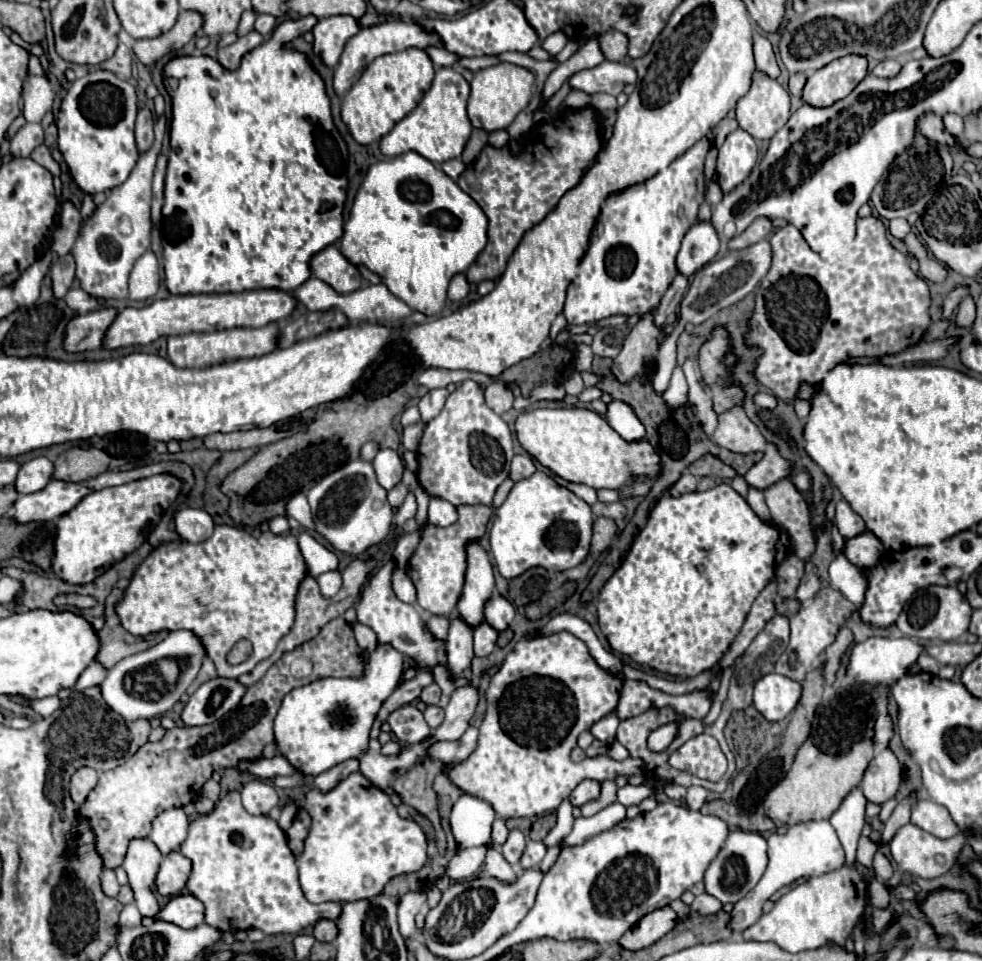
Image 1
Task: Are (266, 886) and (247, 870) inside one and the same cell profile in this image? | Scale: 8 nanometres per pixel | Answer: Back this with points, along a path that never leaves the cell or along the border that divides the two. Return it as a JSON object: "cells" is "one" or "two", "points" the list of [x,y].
{"cells":"one","points":[[257,866],[248,861]]}

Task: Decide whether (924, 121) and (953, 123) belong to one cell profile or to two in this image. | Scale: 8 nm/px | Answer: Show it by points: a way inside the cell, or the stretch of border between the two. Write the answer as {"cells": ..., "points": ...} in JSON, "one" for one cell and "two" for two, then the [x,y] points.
{"cells":"two","points":[[942,117],[945,130],[947,130],[947,132],[949,132],[951,136],[954,136],[955,138],[958,138],[960,140]]}

